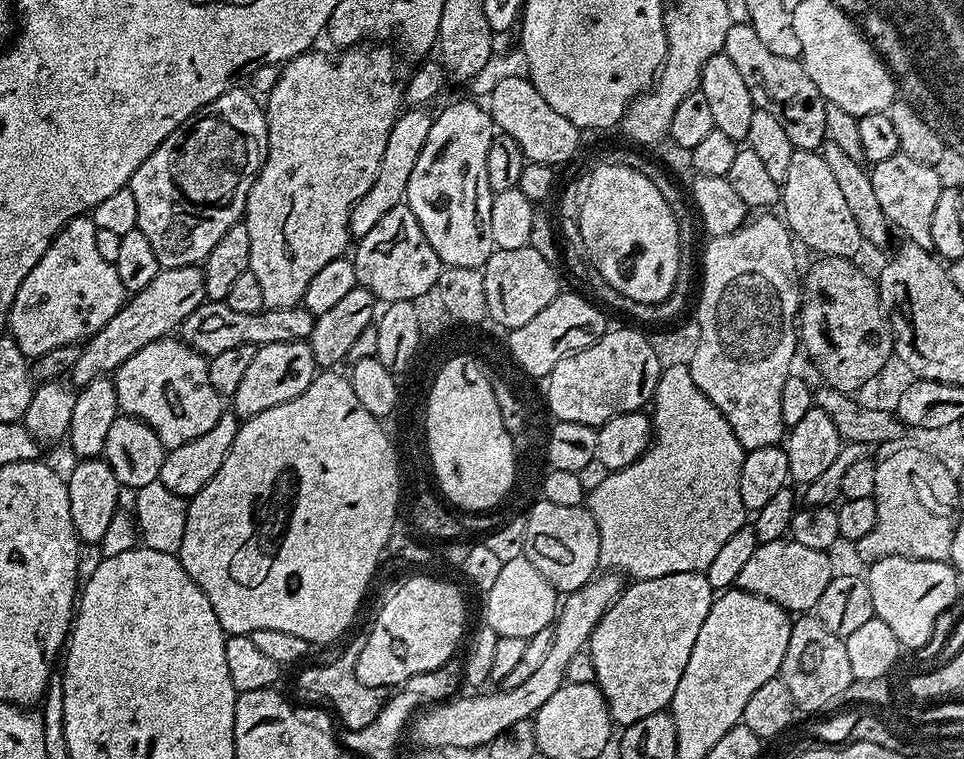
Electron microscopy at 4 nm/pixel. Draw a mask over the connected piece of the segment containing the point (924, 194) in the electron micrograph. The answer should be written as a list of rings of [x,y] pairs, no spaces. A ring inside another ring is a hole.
[[[902,151],[896,152],[894,158],[886,158],[886,162],[871,165],[870,175],[874,182],[874,194],[878,198],[878,206],[882,214],[886,214],[889,225],[904,235],[905,241],[931,249],[930,221],[938,203],[938,194],[942,187],[939,171],[930,165],[908,158]]]

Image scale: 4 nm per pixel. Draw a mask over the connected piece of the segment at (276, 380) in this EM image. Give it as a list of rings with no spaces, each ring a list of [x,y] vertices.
[[[299,340],[261,344],[257,347],[238,390],[234,390],[230,397],[231,411],[235,412],[241,421],[245,421],[262,414],[262,410],[270,410],[270,406],[282,406],[282,402],[290,402],[290,398],[301,396],[317,374],[318,365],[311,343]]]

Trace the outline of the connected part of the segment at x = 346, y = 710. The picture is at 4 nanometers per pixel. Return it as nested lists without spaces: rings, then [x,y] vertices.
[[[358,634],[340,652],[337,660],[332,660],[329,664],[320,664],[317,668],[308,668],[296,680],[296,688],[300,691],[300,696],[304,700],[309,700],[312,704],[325,704],[328,708],[336,711],[338,719],[344,723],[347,730],[362,730],[362,726],[370,726],[378,714],[382,714],[382,706],[394,694],[392,688],[386,686],[362,686],[356,677],[356,663],[358,654],[362,654],[364,636]]]

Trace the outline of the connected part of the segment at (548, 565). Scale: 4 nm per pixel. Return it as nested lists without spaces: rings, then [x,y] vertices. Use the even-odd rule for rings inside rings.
[[[540,498],[532,509],[527,510],[526,517],[528,525],[523,555],[527,556],[530,562],[534,562],[534,566],[538,566],[538,574],[542,574],[542,578],[546,578],[546,582],[550,582],[557,593],[577,592],[582,585],[597,575],[600,562],[600,539],[598,526],[587,507],[554,506],[554,502],[546,502]]]

